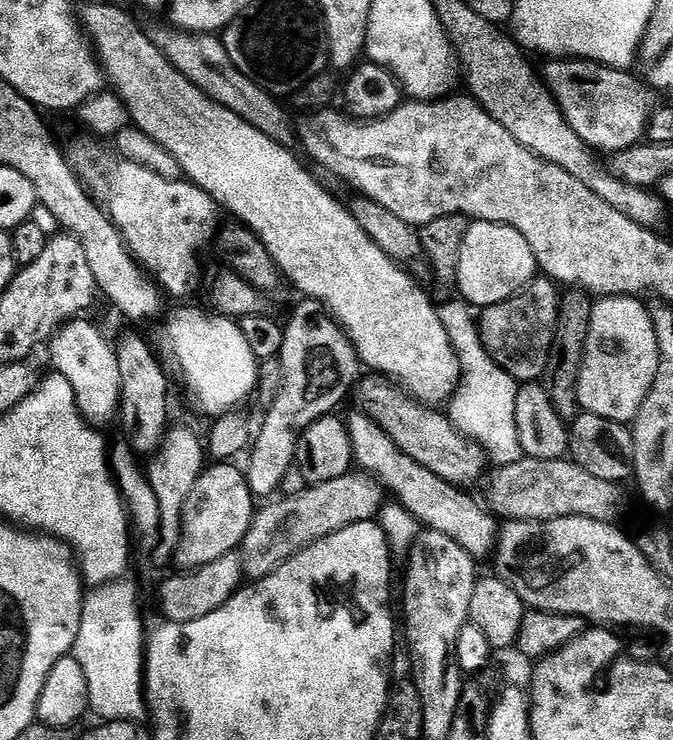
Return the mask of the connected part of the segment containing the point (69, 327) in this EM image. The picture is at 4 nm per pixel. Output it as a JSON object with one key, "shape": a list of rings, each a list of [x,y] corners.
{"shape":[[[84,318],[69,320],[53,335],[50,347],[55,375],[66,378],[66,382],[74,386],[74,398],[87,424],[100,430],[103,424],[115,421],[120,410],[120,375],[115,347],[108,345],[107,338]]]}

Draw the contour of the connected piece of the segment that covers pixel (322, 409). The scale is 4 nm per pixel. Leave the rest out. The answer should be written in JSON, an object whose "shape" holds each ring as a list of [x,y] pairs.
{"shape":[[[307,298],[299,302],[301,304],[284,324],[284,341],[278,357],[282,366],[282,390],[278,390],[275,402],[267,405],[264,425],[261,428],[259,425],[250,448],[252,465],[246,468],[246,475],[256,498],[272,498],[280,492],[286,470],[295,465],[302,434],[311,424],[318,422],[318,418],[333,415],[347,396],[349,399],[362,376],[356,348],[324,303]]]}

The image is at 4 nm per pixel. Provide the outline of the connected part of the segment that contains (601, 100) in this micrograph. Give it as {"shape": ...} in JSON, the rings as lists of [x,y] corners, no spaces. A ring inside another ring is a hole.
{"shape":[[[579,58],[553,59],[542,68],[542,79],[562,110],[564,121],[597,153],[615,154],[645,139],[652,121],[652,92],[628,70],[597,66]]]}

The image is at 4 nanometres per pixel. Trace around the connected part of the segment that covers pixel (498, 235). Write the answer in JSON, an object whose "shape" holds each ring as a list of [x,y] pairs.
{"shape":[[[485,220],[473,221],[463,238],[459,254],[457,289],[469,305],[483,310],[516,295],[521,288],[528,287],[537,275],[536,255],[530,250],[530,242],[505,224]]]}

